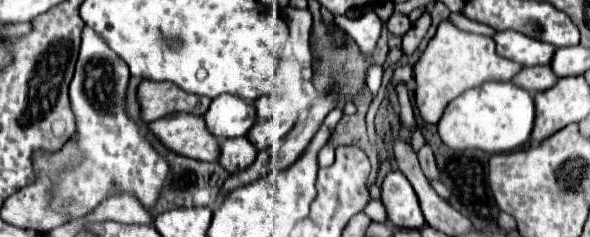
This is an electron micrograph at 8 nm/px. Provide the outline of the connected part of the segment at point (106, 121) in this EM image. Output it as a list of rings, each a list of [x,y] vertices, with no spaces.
[[[84,26],[80,56],[76,62],[74,78],[70,82],[70,102],[72,102],[72,110],[76,114],[76,136],[78,136],[78,144],[80,144],[82,152],[84,152],[84,162],[80,162],[76,168],[68,168],[68,170],[60,172],[60,176],[52,188],[52,194],[54,194],[52,208],[56,212],[66,214],[70,220],[86,216],[106,196],[116,194],[116,192],[134,192],[144,208],[152,208],[168,178],[168,172],[170,172],[168,162],[142,138],[142,134],[138,132],[138,126],[126,114],[124,96],[126,96],[128,78],[130,78],[130,70],[128,70],[126,62],[108,48],[104,38],[100,38],[92,28]]]

